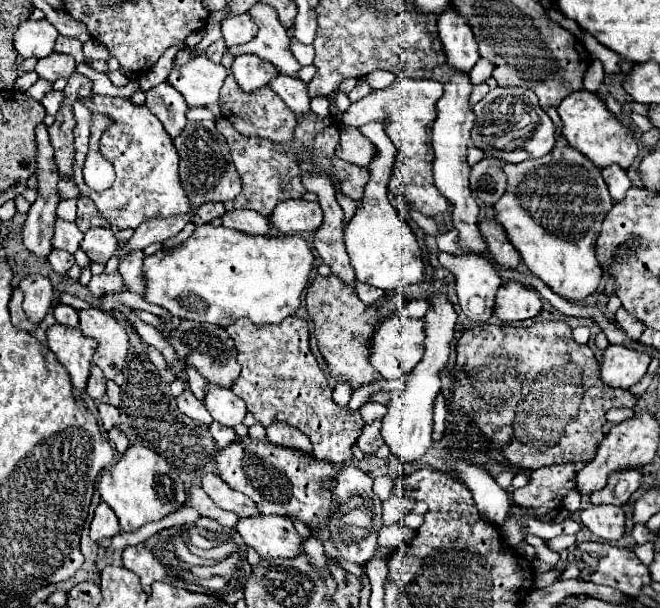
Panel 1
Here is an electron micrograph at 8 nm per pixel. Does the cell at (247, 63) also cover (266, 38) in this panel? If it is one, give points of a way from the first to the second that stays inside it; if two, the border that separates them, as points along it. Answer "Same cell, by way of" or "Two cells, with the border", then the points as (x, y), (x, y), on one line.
Two cells, with the border (235, 57), (245, 53), (258, 55), (260, 58), (263, 58), (264, 60), (271, 62), (278, 69), (279, 74)

